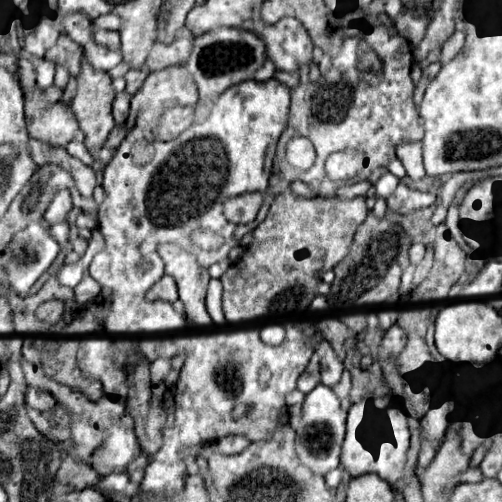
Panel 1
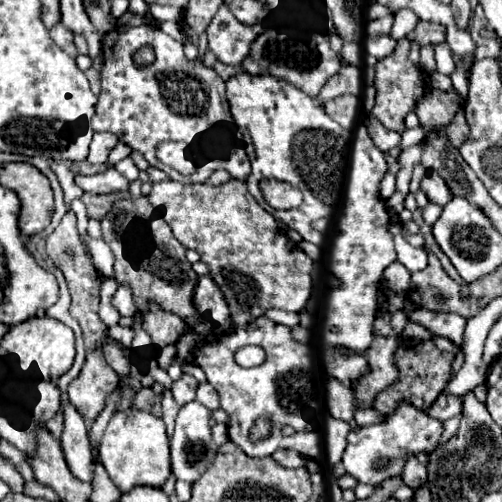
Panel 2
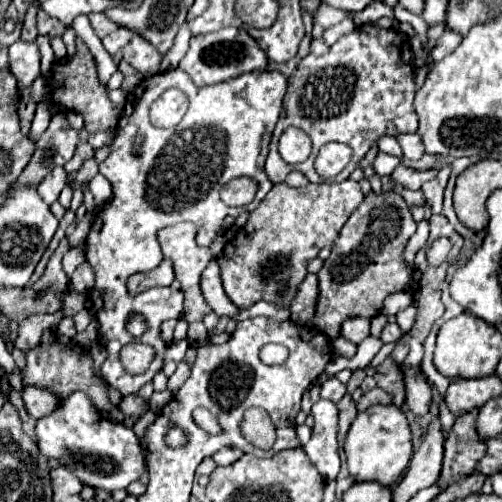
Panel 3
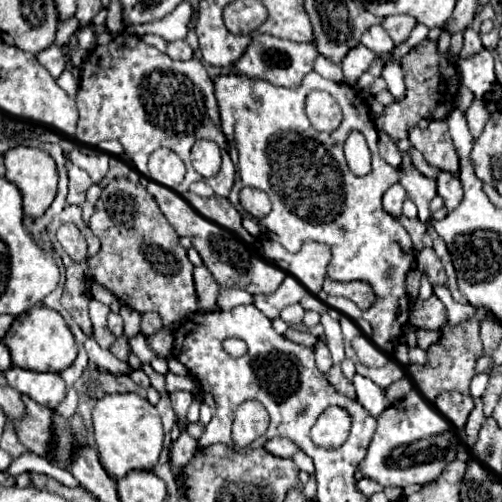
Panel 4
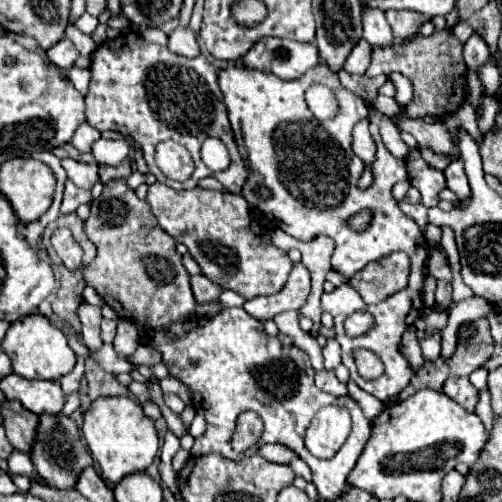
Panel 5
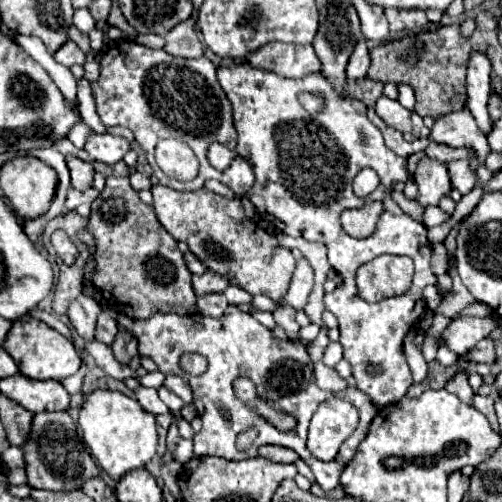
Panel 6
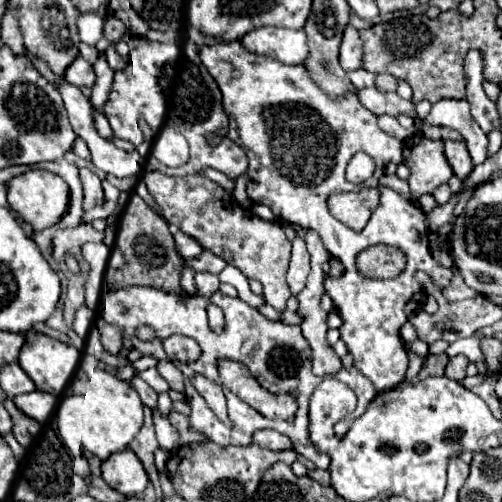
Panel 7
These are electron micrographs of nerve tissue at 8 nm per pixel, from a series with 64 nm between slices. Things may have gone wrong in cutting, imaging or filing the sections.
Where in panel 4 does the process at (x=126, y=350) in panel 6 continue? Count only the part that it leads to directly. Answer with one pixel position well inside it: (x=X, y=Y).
(x=133, y=319)

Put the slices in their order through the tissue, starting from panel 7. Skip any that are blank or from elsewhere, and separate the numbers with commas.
7, 6, 5, 4, 3, 2, 1

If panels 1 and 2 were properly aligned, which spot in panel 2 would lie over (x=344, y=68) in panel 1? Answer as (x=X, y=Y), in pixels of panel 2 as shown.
(x=169, y=61)

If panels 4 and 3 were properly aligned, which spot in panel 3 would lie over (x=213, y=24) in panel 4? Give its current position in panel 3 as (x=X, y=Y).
(x=285, y=20)

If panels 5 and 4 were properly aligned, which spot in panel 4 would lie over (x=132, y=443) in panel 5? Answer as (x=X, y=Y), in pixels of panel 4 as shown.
(x=138, y=435)

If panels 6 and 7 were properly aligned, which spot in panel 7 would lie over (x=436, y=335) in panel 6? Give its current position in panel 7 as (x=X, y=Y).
(x=432, y=321)

